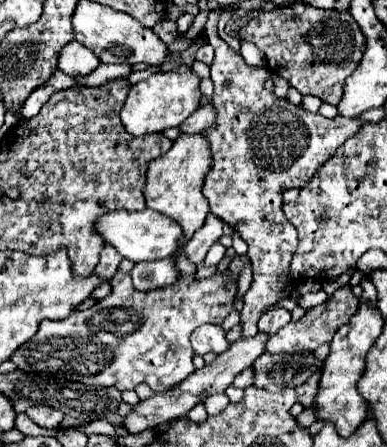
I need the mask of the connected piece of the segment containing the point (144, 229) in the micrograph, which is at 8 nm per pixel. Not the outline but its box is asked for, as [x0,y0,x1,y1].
[97,209,183,263]

